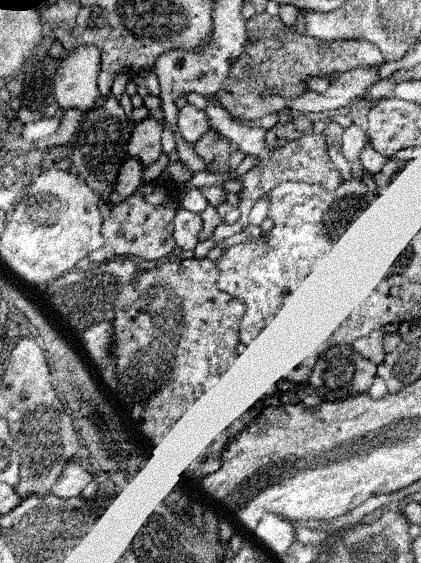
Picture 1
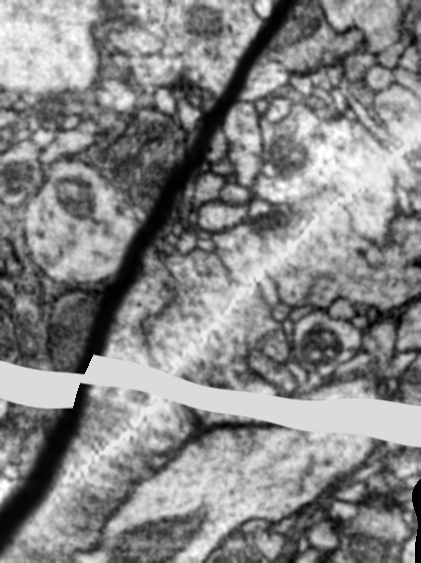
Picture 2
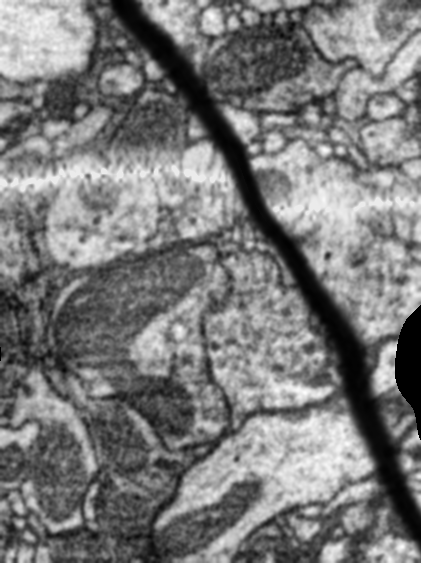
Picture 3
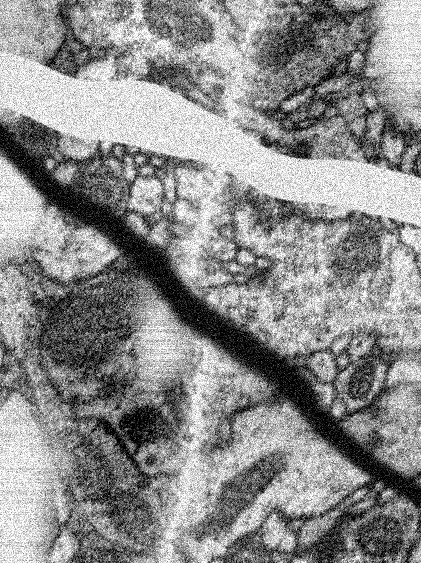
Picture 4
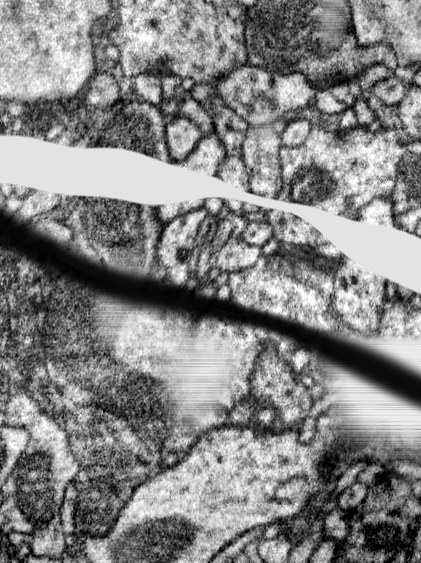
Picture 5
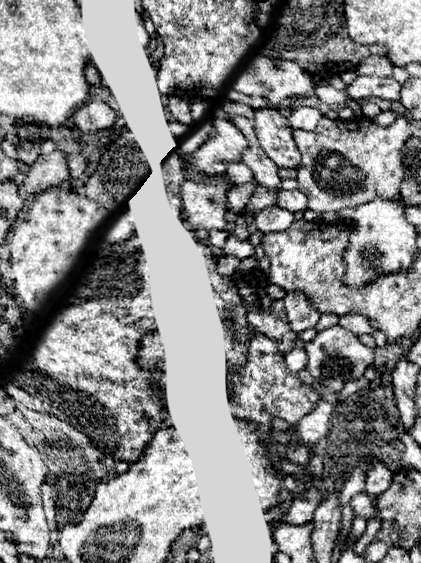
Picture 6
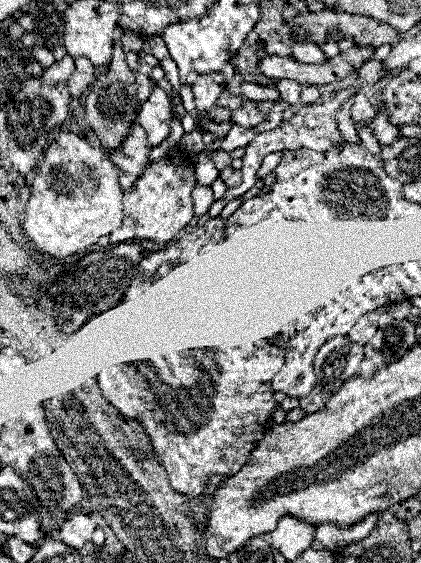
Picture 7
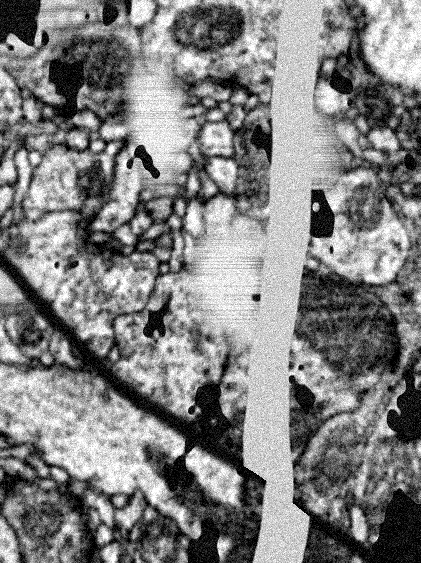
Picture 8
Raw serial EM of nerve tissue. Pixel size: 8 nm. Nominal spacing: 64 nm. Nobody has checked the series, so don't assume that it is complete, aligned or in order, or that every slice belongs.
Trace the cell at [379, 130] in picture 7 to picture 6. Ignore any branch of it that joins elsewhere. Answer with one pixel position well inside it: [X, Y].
[381, 242]

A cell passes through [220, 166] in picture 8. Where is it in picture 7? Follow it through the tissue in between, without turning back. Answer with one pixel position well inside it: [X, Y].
[134, 156]

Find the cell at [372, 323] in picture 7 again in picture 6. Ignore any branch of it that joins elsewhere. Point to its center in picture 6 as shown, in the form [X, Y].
[357, 324]

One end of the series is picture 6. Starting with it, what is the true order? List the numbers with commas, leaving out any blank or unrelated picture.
6, 5, 2, 3, 8, 4, 1, 7

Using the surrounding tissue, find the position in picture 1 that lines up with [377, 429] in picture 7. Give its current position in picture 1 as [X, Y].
[381, 434]

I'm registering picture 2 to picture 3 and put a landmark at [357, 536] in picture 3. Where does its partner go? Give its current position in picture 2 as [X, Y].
[318, 555]

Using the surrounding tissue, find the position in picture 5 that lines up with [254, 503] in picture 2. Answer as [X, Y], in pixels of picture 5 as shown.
[262, 510]

